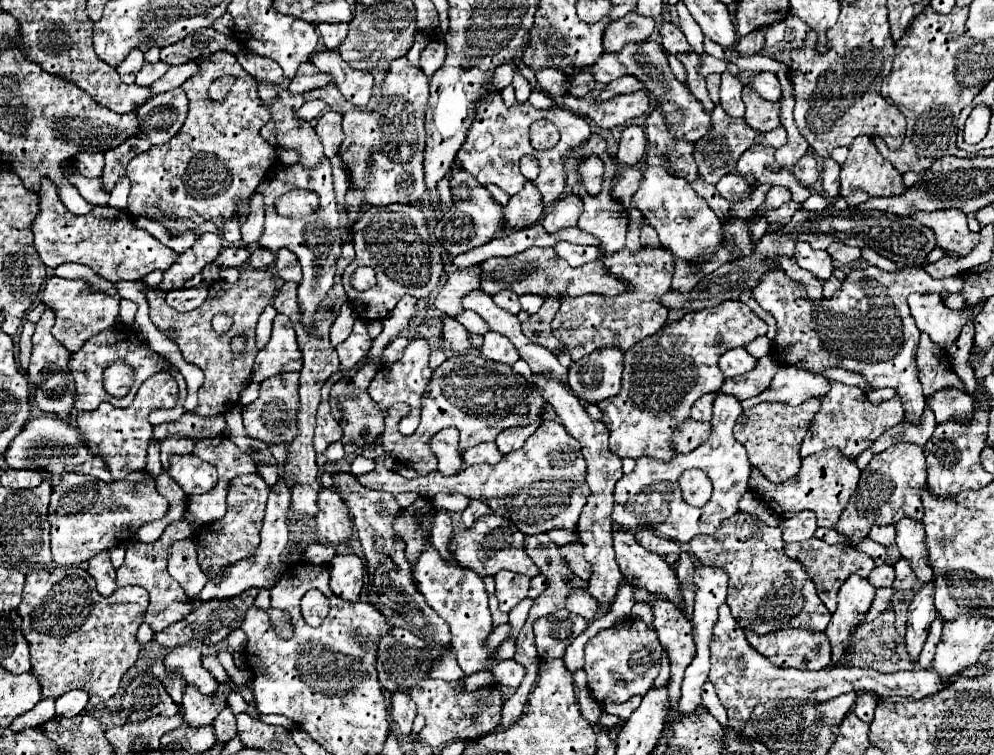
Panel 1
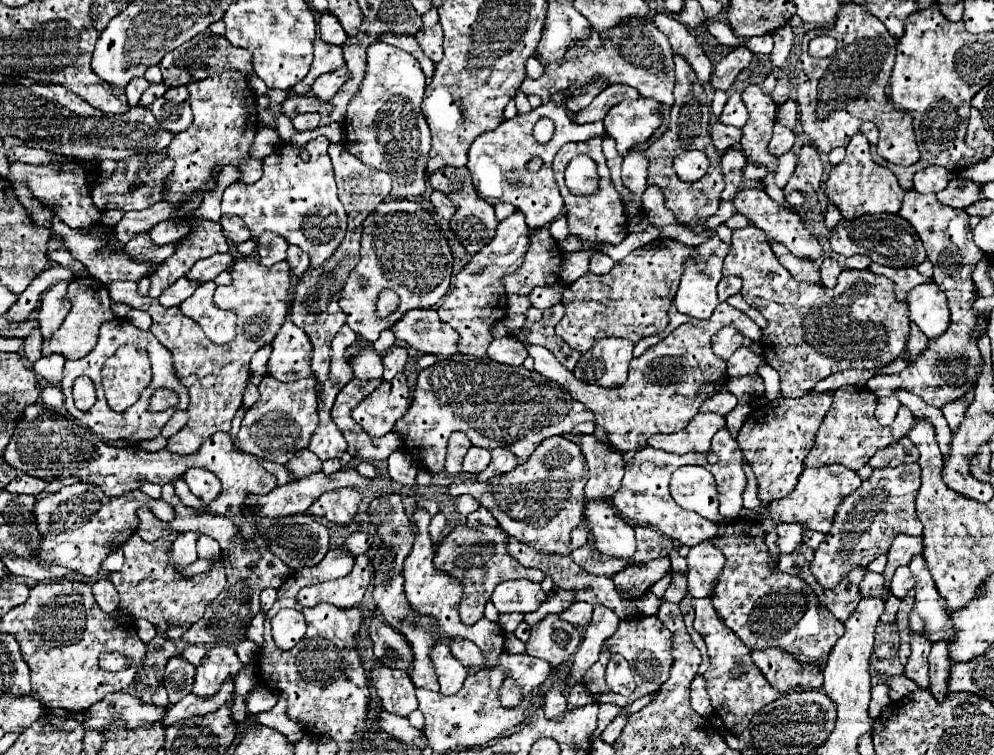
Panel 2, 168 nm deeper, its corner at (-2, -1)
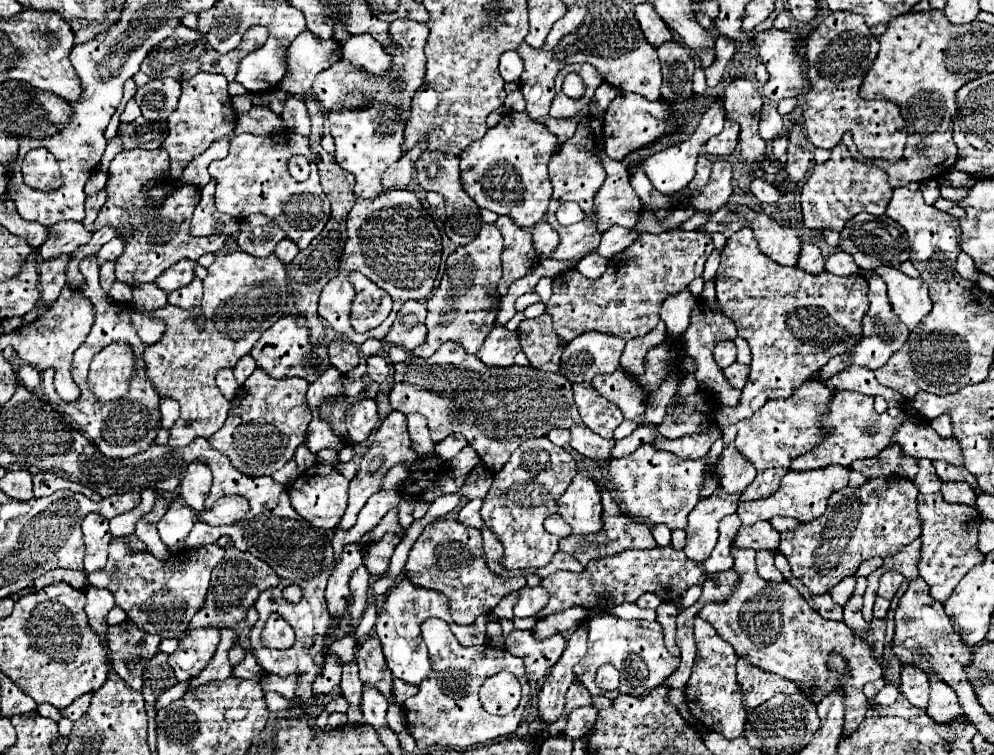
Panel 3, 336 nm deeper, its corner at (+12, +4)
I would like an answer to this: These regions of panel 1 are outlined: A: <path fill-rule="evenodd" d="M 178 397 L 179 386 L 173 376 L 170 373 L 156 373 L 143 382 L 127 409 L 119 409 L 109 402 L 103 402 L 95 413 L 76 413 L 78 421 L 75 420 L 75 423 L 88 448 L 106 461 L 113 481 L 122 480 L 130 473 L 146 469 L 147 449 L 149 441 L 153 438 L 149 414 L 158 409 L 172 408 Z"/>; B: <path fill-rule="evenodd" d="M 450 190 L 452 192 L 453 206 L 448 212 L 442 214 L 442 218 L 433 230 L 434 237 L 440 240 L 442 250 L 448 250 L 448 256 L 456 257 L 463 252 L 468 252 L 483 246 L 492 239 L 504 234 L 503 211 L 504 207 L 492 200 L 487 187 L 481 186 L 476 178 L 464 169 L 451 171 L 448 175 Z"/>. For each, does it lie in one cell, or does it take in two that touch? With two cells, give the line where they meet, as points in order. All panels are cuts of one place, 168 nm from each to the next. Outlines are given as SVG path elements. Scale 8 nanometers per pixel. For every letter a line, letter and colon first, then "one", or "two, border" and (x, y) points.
A: one
B: one

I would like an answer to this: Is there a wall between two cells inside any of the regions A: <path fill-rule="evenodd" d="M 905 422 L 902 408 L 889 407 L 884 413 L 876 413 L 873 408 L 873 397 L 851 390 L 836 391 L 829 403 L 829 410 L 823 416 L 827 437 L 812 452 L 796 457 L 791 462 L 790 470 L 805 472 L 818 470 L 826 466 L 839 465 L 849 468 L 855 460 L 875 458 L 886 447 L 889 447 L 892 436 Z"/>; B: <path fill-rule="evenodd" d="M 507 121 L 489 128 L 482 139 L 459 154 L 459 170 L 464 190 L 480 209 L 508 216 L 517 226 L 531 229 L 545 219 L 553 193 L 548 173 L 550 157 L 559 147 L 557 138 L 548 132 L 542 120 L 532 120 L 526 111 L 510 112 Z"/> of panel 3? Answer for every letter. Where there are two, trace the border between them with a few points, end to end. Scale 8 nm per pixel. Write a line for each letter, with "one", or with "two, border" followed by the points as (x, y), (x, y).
A: one
B: one

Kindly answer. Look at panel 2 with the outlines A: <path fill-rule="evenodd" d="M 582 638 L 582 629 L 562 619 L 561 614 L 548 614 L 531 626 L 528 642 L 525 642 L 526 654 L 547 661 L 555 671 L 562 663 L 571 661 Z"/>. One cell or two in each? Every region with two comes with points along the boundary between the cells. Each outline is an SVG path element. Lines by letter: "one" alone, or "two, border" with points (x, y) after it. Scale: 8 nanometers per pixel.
A: one

